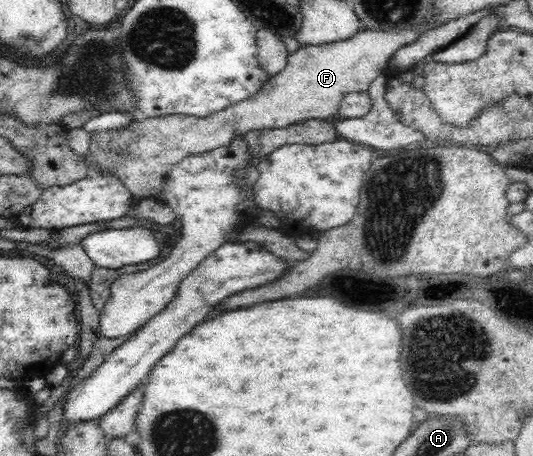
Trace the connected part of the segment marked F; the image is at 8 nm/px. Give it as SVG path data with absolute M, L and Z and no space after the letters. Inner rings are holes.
M425 26L405 30L401 33L373 32L361 29L357 34L343 41L334 41L321 45L305 45L290 52L285 69L268 79L268 82L254 96L248 97L235 105L230 105L209 117L193 117L171 114L170 116L150 117L146 120L135 120L119 127L95 131L90 135L89 149L86 154L79 155L89 171L89 176L114 174L131 192L131 201L145 198L161 198L164 183L174 165L181 160L192 160L209 153L214 149L231 143L239 133L247 133L255 129L279 129L305 120L325 120L338 113L341 100L350 93L372 90L371 82L379 75L387 74L390 56L409 43L413 43L421 33L429 31Z

